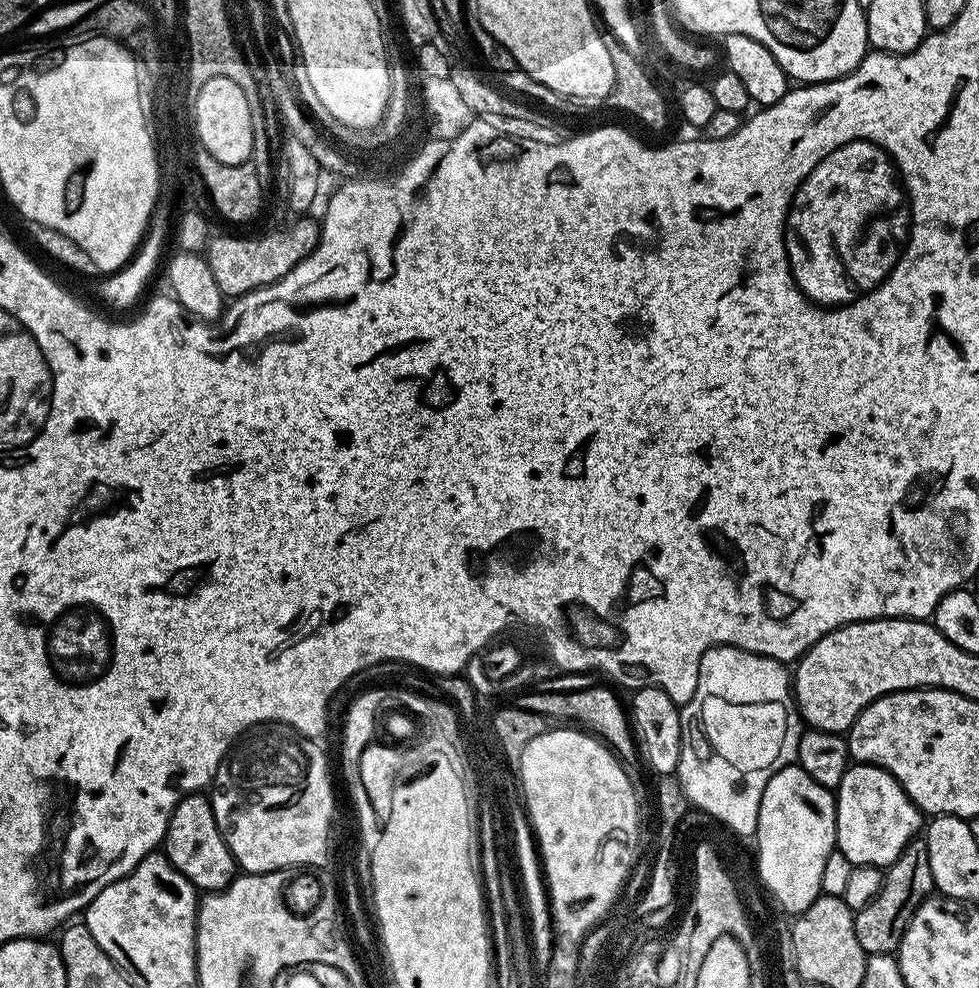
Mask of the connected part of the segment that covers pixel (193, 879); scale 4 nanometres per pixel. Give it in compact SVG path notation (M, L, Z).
M189 794L178 802L178 806L172 811L172 817L168 823L168 833L162 841L162 852L168 857L168 863L186 876L189 882L204 894L220 892L223 888L227 888L228 883L238 872L238 865L232 858L228 843L224 841L220 828L216 825L211 799L204 794Z

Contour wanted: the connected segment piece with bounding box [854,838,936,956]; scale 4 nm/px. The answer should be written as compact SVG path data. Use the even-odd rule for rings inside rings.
M913 838L904 847L902 854L884 873L884 885L878 890L878 898L870 902L854 915L854 934L858 934L858 943L869 956L891 956L899 949L904 931L912 921L912 915L926 897L933 895L936 883L930 870L928 841L924 838Z

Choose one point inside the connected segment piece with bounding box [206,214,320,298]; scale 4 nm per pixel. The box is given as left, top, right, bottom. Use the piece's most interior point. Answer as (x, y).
(239, 266)

